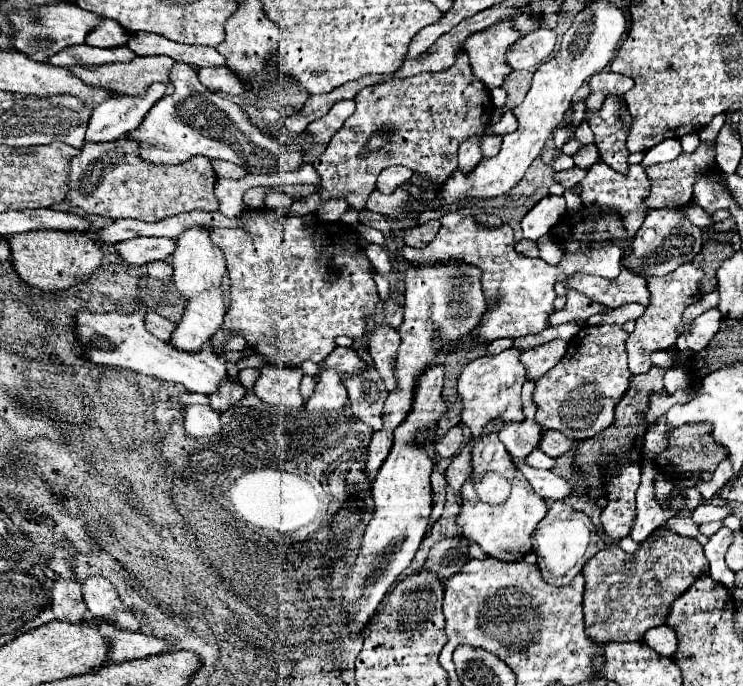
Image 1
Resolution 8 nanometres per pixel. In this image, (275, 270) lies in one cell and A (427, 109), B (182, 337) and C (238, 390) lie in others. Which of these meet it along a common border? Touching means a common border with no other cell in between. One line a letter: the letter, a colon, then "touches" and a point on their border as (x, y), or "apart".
A: touches (285, 216)
B: touches (218, 248)
C: apart

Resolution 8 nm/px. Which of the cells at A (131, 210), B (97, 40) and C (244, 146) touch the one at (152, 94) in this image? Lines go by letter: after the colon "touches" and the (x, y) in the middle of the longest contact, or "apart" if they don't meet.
A: touches (105, 141)
B: apart
C: touches (144, 115)

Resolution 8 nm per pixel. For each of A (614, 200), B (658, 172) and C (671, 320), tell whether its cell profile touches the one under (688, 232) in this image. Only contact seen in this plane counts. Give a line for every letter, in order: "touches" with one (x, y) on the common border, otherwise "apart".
A: touches (641, 224)
B: touches (666, 206)
C: touches (670, 271)

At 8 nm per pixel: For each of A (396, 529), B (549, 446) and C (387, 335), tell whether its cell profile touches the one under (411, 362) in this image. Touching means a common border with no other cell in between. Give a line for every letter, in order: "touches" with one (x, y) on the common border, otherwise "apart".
A: touches (402, 421)
B: apart
C: touches (394, 362)

